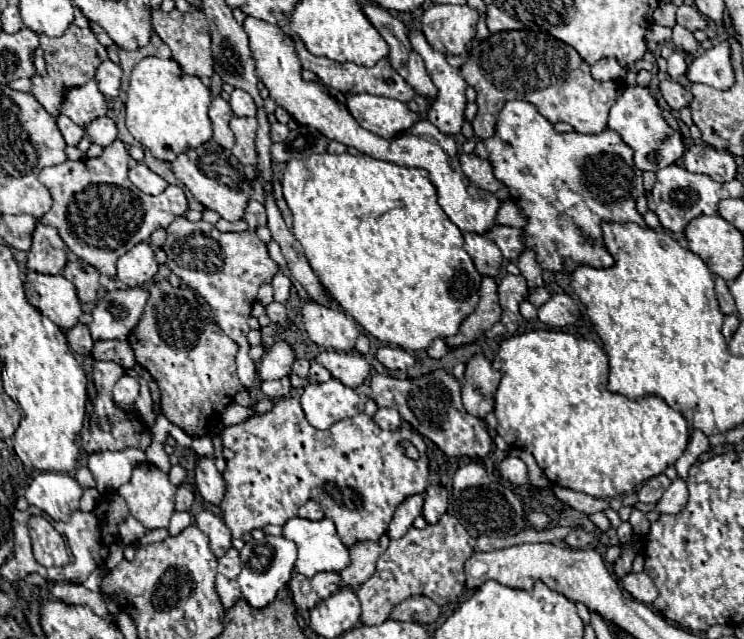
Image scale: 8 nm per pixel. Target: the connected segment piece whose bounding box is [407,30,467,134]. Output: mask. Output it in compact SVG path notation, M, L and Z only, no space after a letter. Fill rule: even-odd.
M411 30L407 36L409 36L409 42L411 42L413 52L417 52L417 54L425 60L427 72L429 72L433 84L435 84L437 90L439 90L437 98L431 102L431 108L429 108L429 122L435 124L443 134L459 134L459 132L461 132L461 126L463 126L463 120L465 120L463 110L465 110L465 104L467 104L467 100L465 100L467 82L463 80L463 76L461 76L461 72L459 72L457 68L453 68L453 66L447 64L445 54L433 50L433 48L427 44L427 40L425 40L425 36L423 36L421 32Z

